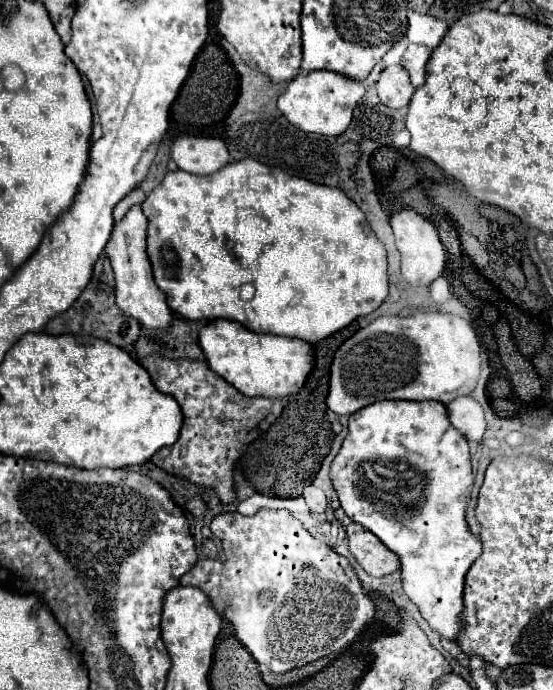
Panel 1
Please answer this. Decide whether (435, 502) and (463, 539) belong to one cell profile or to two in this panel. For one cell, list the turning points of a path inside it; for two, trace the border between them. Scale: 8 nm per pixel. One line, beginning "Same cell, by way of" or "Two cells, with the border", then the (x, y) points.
Same cell, by way of (433, 515)

